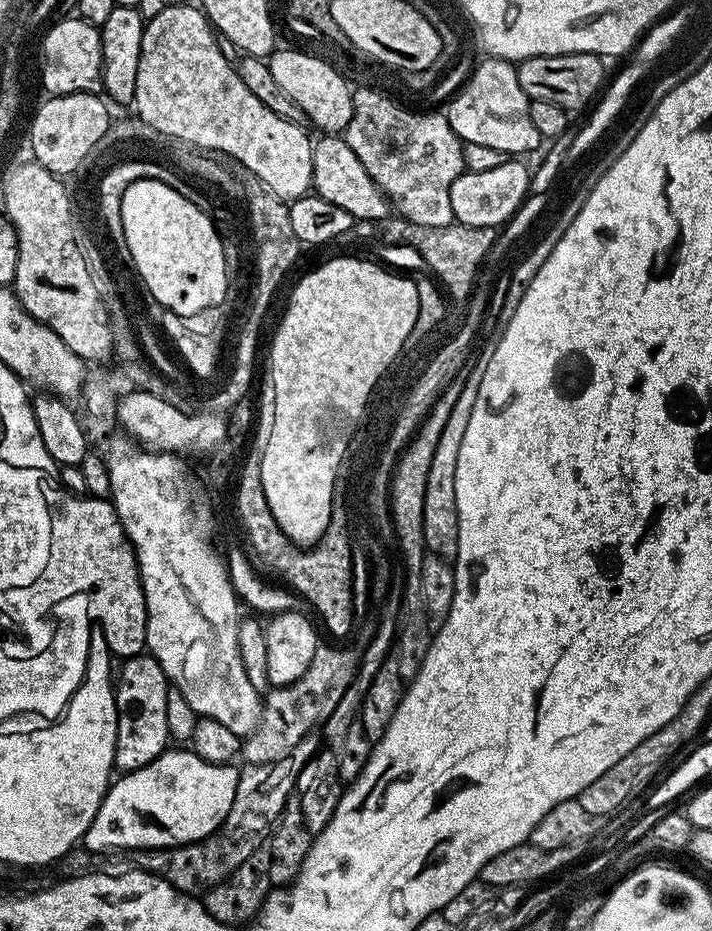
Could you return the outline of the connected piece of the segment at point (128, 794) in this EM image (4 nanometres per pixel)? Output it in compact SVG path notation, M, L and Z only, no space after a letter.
M191 750L172 751L164 751L161 756L154 758L154 762L138 770L123 773L119 777L121 780L117 779L109 787L104 801L98 806L98 814L94 814L94 822L90 822L90 826L84 831L82 844L88 852L92 851L89 853L108 854L113 850L130 848L176 848L180 844L205 840L220 829L226 814L230 814L230 806L234 806L240 768L235 763L206 762Z

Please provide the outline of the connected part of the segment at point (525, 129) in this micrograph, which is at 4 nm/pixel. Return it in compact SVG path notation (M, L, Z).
M487 58L472 72L464 89L448 104L446 115L450 126L460 135L464 144L490 146L490 150L502 150L509 154L532 152L542 137L530 122L529 98L518 82L516 64L510 60Z

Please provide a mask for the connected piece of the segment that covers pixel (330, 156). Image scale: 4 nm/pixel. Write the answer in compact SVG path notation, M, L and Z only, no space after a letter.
M324 134L312 145L312 188L315 195L326 198L326 202L334 202L334 206L342 206L352 215L353 221L369 220L375 222L384 219L390 212L390 201L384 192L366 174L366 166L358 162L358 154L350 150L343 135Z

